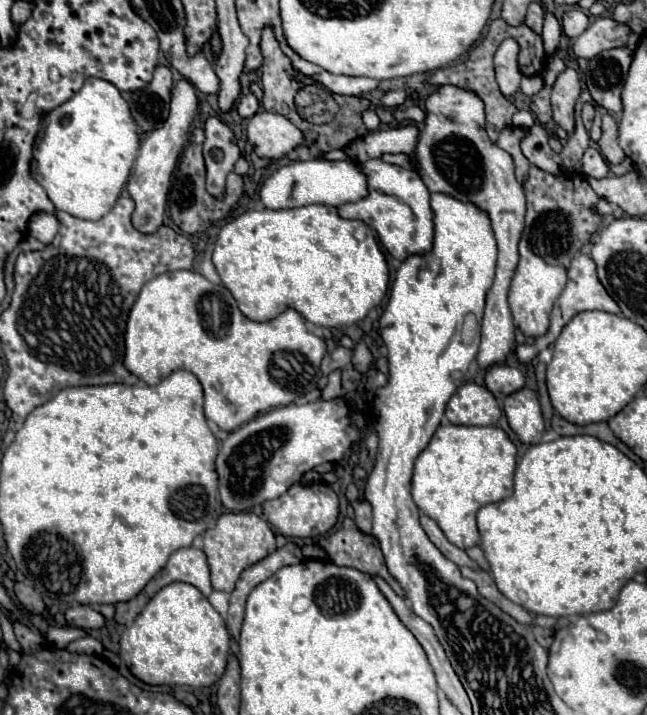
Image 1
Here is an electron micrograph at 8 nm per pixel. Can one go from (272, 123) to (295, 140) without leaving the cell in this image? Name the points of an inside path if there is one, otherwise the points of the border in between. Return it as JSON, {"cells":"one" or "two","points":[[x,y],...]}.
{"cells":"one","points":[[285,128]]}

